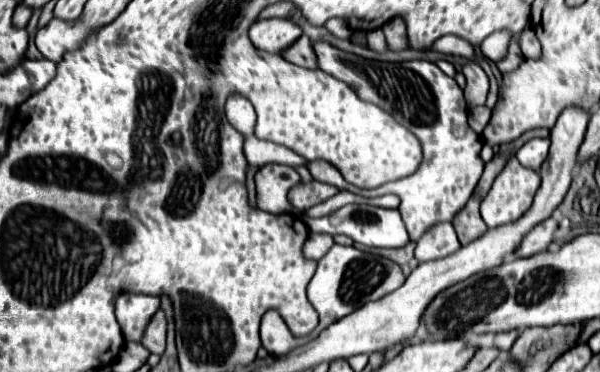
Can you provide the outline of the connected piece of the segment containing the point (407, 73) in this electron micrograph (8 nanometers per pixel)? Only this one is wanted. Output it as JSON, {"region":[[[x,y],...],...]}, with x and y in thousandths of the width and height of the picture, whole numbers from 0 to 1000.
{"region":[[[538,108],[522,113],[522,134],[528,151],[532,188],[538,188],[542,199],[562,215],[572,215],[592,242],[592,253],[602,269],[618,274],[632,285],[635,296],[648,301],[658,323],[665,323],[668,339],[675,339],[685,360],[692,360],[692,371],[702,382],[702,398],[705,398],[705,430],[695,462],[688,462],[685,473],[645,489],[632,500],[628,511],[595,505],[582,495],[552,435],[522,430],[512,441],[512,452],[525,484],[555,495],[565,511],[582,511],[582,516],[565,516],[555,532],[515,559],[508,581],[535,586],[535,581],[555,575],[558,565],[578,548],[605,548],[612,543],[612,532],[605,527],[632,527],[632,532],[615,538],[615,548],[625,548],[635,559],[662,559],[665,532],[668,532],[668,554],[663,565],[668,565],[668,581],[685,629],[685,645],[692,651],[697,645],[690,685],[698,707],[755,683],[765,667],[762,629],[752,602],[728,602],[728,597],[752,597],[755,581],[778,548],[782,527],[788,522],[788,505],[795,500],[802,478],[805,446],[808,446],[808,435],[802,430],[805,382],[798,360],[792,360],[785,339],[778,333],[782,296],[772,263],[772,242],[762,231],[755,210],[742,204],[722,167],[712,167],[712,161],[685,161],[685,167],[668,167],[668,172],[598,161],[598,151],[585,140],[572,140]]]}

